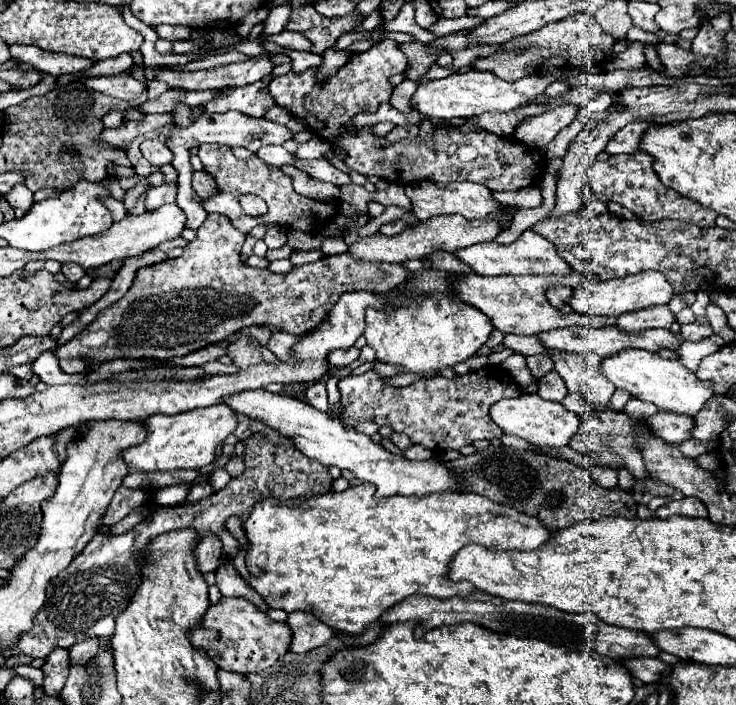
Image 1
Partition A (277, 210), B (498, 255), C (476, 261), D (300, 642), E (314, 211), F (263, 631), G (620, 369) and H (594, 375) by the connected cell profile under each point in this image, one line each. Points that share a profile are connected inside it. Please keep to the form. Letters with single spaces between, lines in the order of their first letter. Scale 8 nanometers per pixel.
A E
B C
D
F
G
H

